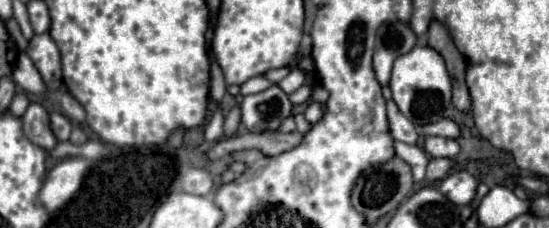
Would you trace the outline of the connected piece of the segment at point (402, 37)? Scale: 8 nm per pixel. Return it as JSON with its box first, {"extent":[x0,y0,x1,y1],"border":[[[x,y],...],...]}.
{"extent":[374,22,416,88],"border":[[[390,22],[378,30],[374,46],[374,74],[378,84],[384,88],[390,82],[392,62],[416,46],[416,36],[404,22]]]}

